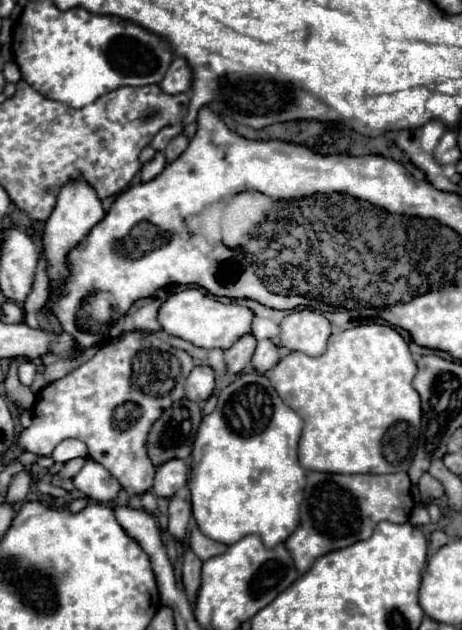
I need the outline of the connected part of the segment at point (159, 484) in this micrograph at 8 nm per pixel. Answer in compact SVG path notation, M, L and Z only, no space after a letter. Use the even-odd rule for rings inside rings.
M170 459L158 467L152 491L156 497L172 497L186 485L186 477L188 465L182 459Z

